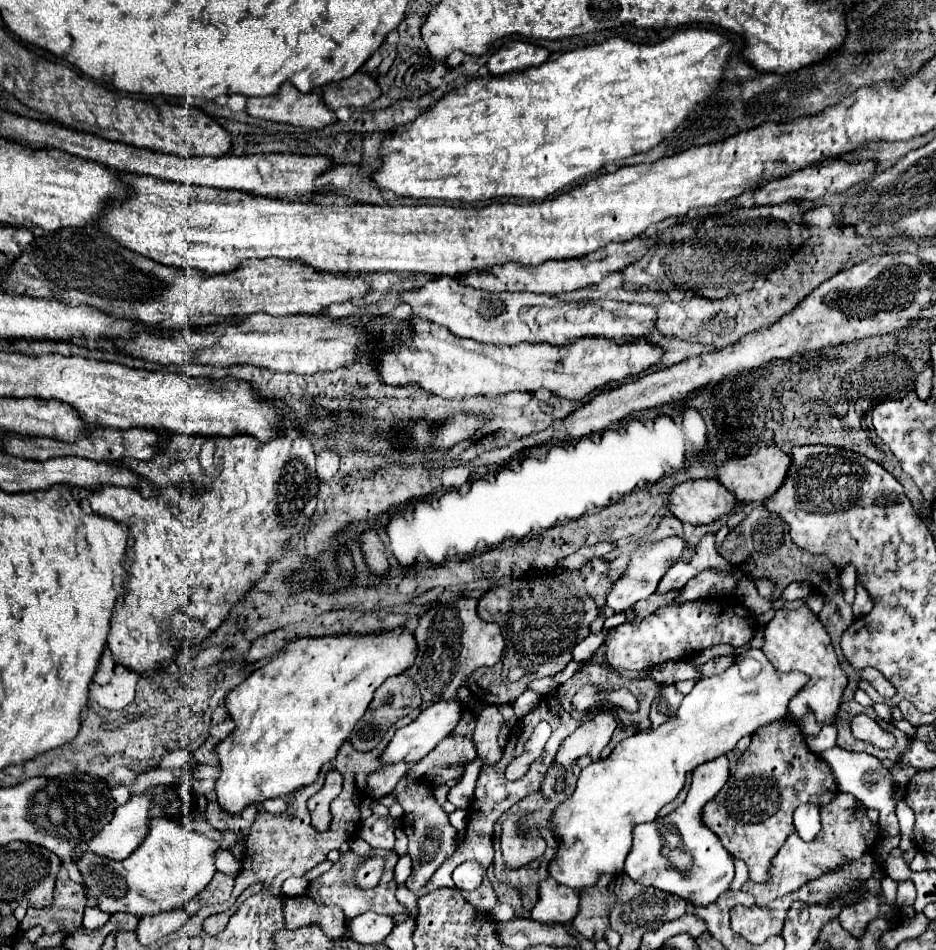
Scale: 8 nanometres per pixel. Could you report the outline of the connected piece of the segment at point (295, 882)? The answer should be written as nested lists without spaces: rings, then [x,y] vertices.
[[[288,878],[282,884],[282,892],[286,896],[304,896],[304,890],[308,890],[308,880],[306,878]]]

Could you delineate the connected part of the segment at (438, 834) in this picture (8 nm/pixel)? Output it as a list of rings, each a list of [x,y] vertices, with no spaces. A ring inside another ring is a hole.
[[[402,778],[398,782],[398,786],[394,788],[394,794],[396,794],[398,802],[404,806],[402,822],[404,822],[404,832],[408,834],[408,840],[410,840],[408,842],[408,854],[414,862],[412,876],[406,880],[406,886],[410,890],[420,890],[430,880],[430,876],[440,868],[440,864],[454,854],[456,828],[450,824],[448,814],[436,802],[430,782],[424,782],[424,780],[410,782],[410,780]]]

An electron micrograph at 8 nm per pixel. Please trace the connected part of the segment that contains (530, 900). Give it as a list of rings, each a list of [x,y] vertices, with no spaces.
[[[502,820],[496,822],[496,836],[494,836],[494,850],[496,850],[496,856],[494,856],[494,872],[496,872],[496,878],[500,882],[508,882],[512,884],[514,888],[520,888],[518,894],[522,898],[522,906],[524,910],[532,910],[534,904],[538,902],[538,890],[540,890],[540,882],[548,876],[548,870],[546,870],[546,862],[554,856],[554,850],[546,850],[546,854],[542,856],[542,862],[538,868],[532,868],[532,864],[526,864],[522,868],[508,868],[502,860],[502,850],[500,850],[500,834],[502,834]]]

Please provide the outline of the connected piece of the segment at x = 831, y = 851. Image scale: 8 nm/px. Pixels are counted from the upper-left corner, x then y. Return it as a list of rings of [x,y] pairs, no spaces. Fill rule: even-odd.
[[[836,794],[836,798],[832,798],[832,802],[828,802],[828,806],[822,806],[820,834],[812,842],[804,842],[798,834],[792,834],[786,840],[786,844],[780,848],[776,858],[772,860],[770,880],[764,884],[748,880],[742,886],[742,890],[752,894],[756,898],[758,906],[768,906],[776,898],[782,898],[784,894],[798,890],[804,882],[814,880],[820,874],[836,868],[838,864],[844,862],[844,858],[854,860],[854,858],[860,858],[866,850],[872,850],[872,832],[874,832],[874,840],[880,836],[880,832],[876,832],[874,824],[866,816],[856,818],[852,814],[854,808],[856,808],[856,800],[850,794]],[[866,840],[868,840],[868,844],[866,844]]]

